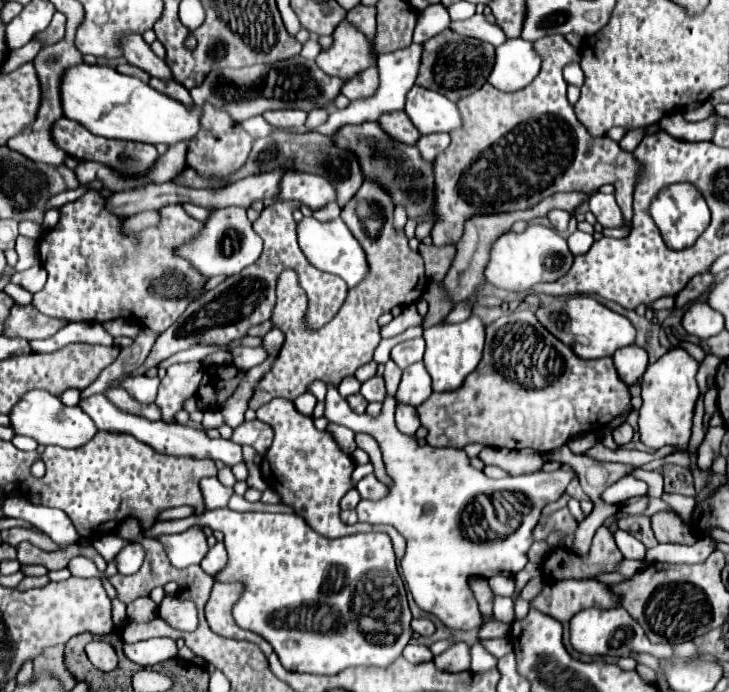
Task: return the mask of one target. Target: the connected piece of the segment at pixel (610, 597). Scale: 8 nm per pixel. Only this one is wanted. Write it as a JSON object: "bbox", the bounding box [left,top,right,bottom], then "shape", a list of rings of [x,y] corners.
{"bbox":[530,580,620,624],"shape":[[[560,580],[546,584],[530,606],[566,624],[580,610],[618,608],[620,600],[614,592],[610,592],[610,586],[598,580]]]}

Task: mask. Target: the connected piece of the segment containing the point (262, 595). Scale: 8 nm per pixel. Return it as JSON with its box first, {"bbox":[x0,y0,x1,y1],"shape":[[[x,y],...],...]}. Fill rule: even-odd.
{"bbox":[146,507,412,676],"shape":[[[226,507],[206,511],[204,516],[156,522],[146,536],[156,538],[158,534],[176,534],[194,524],[224,532],[228,566],[216,576],[216,580],[236,580],[246,584],[244,594],[232,610],[234,620],[240,628],[264,636],[274,646],[274,652],[286,670],[332,676],[348,666],[388,668],[408,644],[412,636],[412,614],[388,534],[352,534],[330,540],[316,534],[295,513],[234,512]]]}

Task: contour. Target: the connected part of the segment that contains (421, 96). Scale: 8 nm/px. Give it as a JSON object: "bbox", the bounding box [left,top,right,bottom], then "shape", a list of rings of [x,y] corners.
{"bbox":[404,86,462,134],"shape":[[[414,86],[408,92],[404,110],[420,134],[450,132],[462,124],[454,102],[434,90],[420,86]]]}

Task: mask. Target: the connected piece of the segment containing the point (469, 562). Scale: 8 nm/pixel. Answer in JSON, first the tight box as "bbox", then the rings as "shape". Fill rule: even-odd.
{"bbox":[324,386,574,630],"shape":[[[334,386],[328,388],[324,418],[334,424],[346,426],[356,434],[370,434],[382,450],[388,476],[394,480],[394,486],[390,488],[386,498],[378,502],[360,500],[360,504],[356,506],[358,522],[390,524],[406,538],[408,548],[404,558],[400,560],[402,576],[408,584],[418,584],[412,596],[424,612],[434,614],[442,620],[444,626],[452,630],[480,628],[484,620],[478,610],[478,602],[474,600],[474,594],[468,588],[468,578],[490,578],[498,574],[516,576],[528,562],[528,550],[534,542],[532,530],[540,520],[542,508],[550,502],[556,502],[566,492],[566,486],[570,484],[574,474],[566,470],[556,470],[536,472],[518,478],[490,480],[484,476],[484,472],[476,470],[470,464],[470,458],[464,450],[432,448],[428,444],[420,446],[416,438],[404,436],[394,424],[394,408],[394,398],[386,396],[382,412],[378,416],[358,416],[350,410],[350,406],[342,400]],[[496,490],[524,492],[524,496],[532,502],[530,514],[524,516],[522,524],[512,534],[486,542],[474,542],[474,538],[470,538],[470,532],[466,532],[468,526],[462,520],[462,512],[478,494],[494,494]]]}

